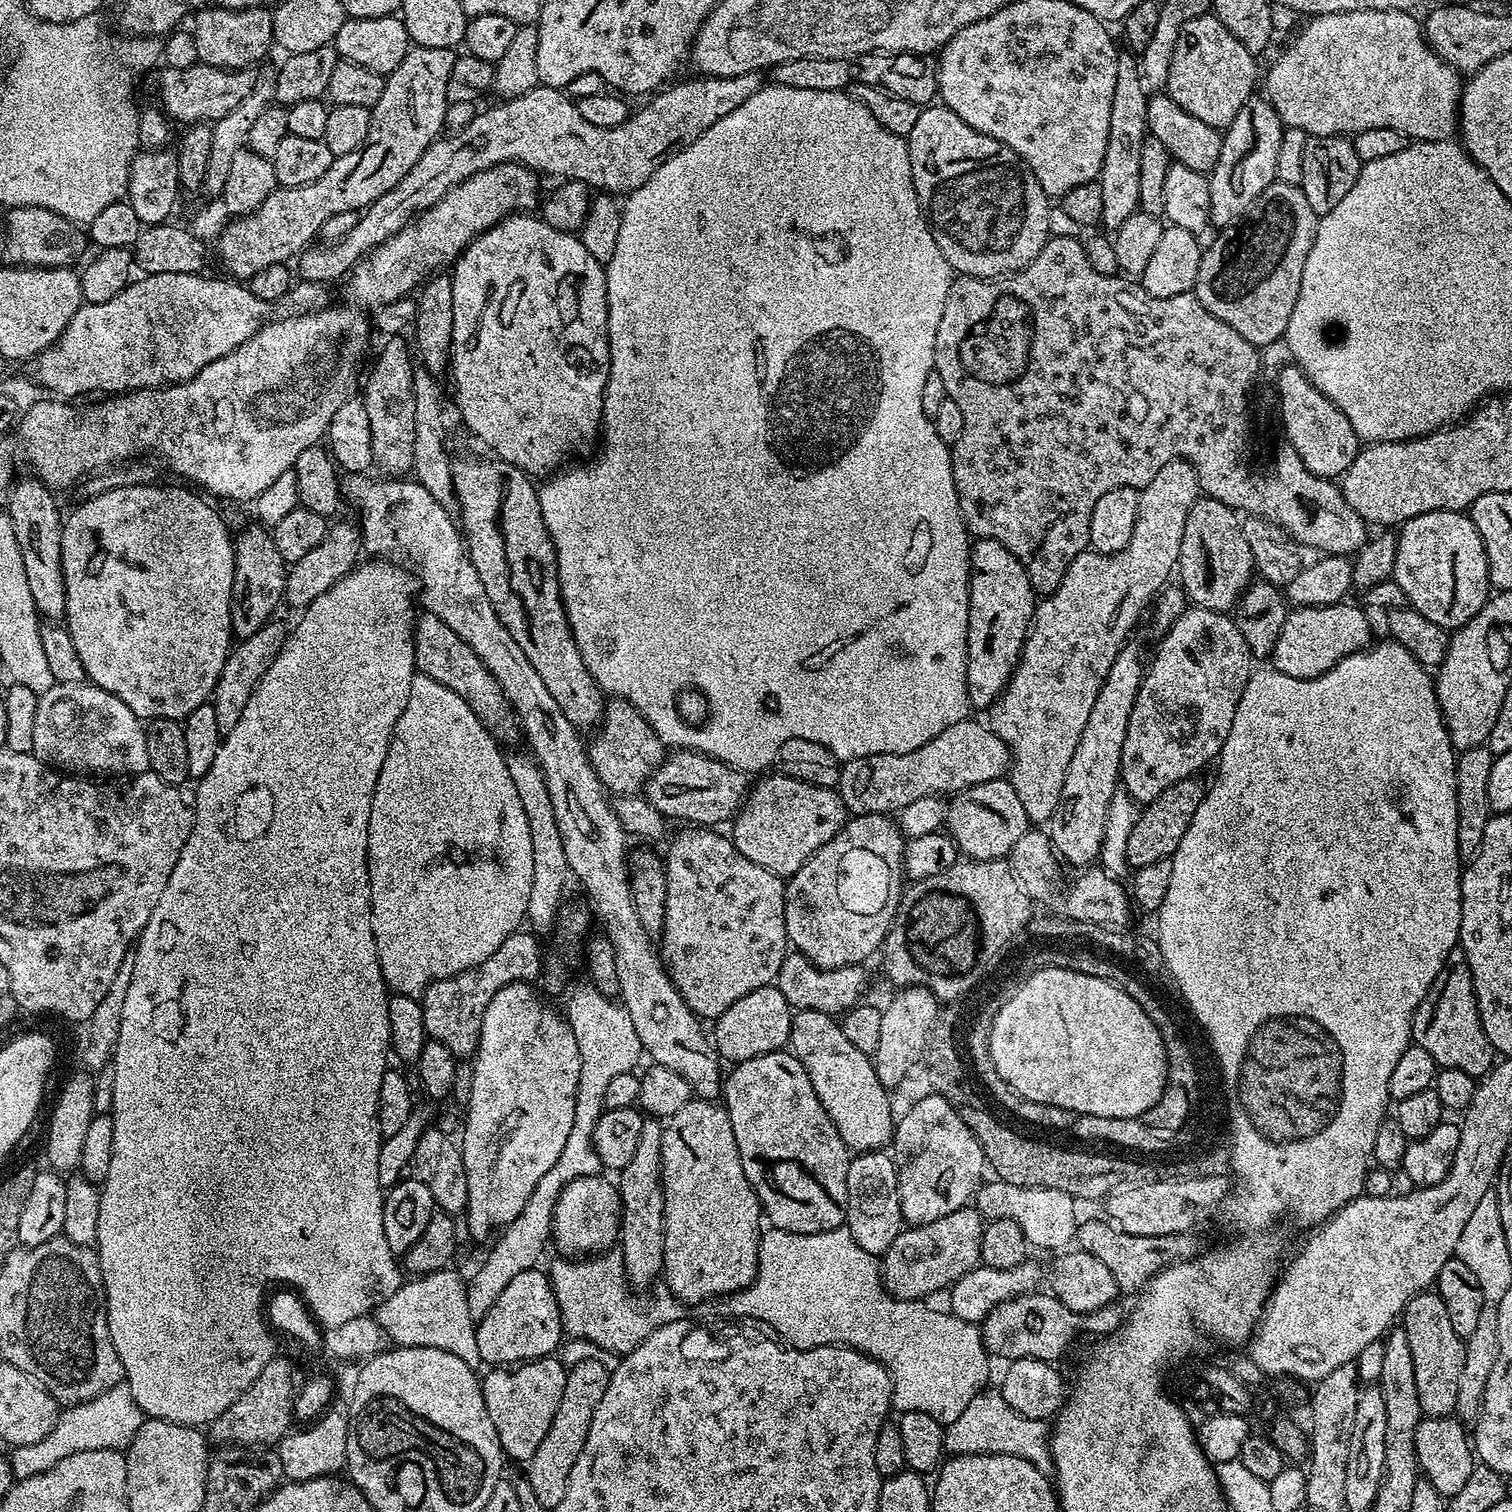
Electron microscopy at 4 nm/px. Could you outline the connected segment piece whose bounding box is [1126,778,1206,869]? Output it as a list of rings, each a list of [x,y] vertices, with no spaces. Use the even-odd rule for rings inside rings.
[[[1189,778],[1182,782],[1174,782],[1174,786],[1170,786],[1156,799],[1145,805],[1145,808],[1137,815],[1135,826],[1127,842],[1128,866],[1138,869],[1152,862],[1171,859],[1174,850],[1178,848],[1178,843],[1182,842],[1182,837],[1186,834],[1195,811],[1202,804],[1206,788],[1198,781],[1199,779]]]

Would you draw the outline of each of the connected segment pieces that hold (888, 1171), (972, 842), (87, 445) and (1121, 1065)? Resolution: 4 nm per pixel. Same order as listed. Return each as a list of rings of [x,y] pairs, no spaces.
[[[884,1150],[853,1155],[848,1162],[846,1186],[848,1187],[846,1227],[850,1230],[854,1242],[858,1242],[858,1246],[862,1246],[862,1250],[866,1250],[868,1255],[883,1257],[884,1251],[906,1227],[898,1198],[896,1163]]]
[[[1008,778],[991,780],[966,788],[955,797],[946,812],[946,828],[957,849],[969,861],[1003,860],[1014,842],[1030,831],[1030,821],[1018,793]]]
[[[328,306],[321,307],[319,310],[308,310],[303,314],[288,315],[292,316],[286,317],[285,320],[269,319],[249,340],[242,342],[242,346],[238,346],[238,350],[210,362],[210,366],[198,370],[198,374],[194,374],[194,378],[181,384],[170,384],[163,388],[138,388],[127,394],[112,394],[101,399],[104,400],[101,404],[92,404],[89,408],[84,409],[75,408],[72,405],[75,403],[65,402],[60,398],[48,398],[52,400],[40,400],[37,404],[30,405],[28,413],[25,416],[23,413],[19,417],[14,433],[16,432],[16,440],[20,443],[20,448],[24,451],[29,466],[32,467],[31,475],[50,489],[68,488],[68,490],[72,490],[81,480],[97,472],[136,462],[141,458],[152,458],[148,456],[157,456],[170,471],[177,472],[184,479],[181,481],[187,482],[205,493],[213,492],[214,495],[221,496],[224,500],[245,500],[245,502],[255,500],[256,496],[262,494],[262,490],[266,490],[266,486],[270,486],[280,475],[295,469],[298,454],[302,454],[302,450],[320,444],[325,439],[334,414],[338,414],[338,410],[347,400],[353,399],[355,392],[352,391],[355,388],[357,391],[356,375],[359,374],[360,363],[363,362],[364,355],[368,352],[369,317],[367,320],[364,316],[332,316]]]
[[[1039,968],[1025,975],[1020,981],[1022,981],[1020,989],[1001,1008],[999,1006],[995,1009],[993,1029],[990,1030],[990,1036],[986,1040],[988,1053],[998,1070],[998,1074],[1002,1074],[1005,1082],[1018,1095],[1039,1104],[1053,1104],[1081,1116],[1098,1115],[1101,1118],[1116,1119],[1141,1117],[1144,1112],[1150,1110],[1162,1100],[1164,1088],[1169,1084],[1168,1055],[1164,1049],[1162,1034],[1158,1030],[1158,1026],[1154,1026],[1150,1014],[1146,1014],[1146,1010],[1142,1010],[1142,1006],[1138,1006],[1138,1002],[1134,1002],[1134,998],[1130,998],[1130,994],[1126,994],[1126,990],[1110,983],[1109,980],[1062,968]]]

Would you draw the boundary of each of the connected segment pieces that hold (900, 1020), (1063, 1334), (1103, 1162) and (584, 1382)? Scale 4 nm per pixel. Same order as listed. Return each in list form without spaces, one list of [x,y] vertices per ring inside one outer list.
[[[913,986],[910,988],[899,989],[895,993],[897,996],[889,1002],[888,1005],[883,1005],[882,1011],[884,1017],[882,1018],[882,1031],[878,1037],[878,1050],[874,1053],[874,1063],[876,1066],[876,1073],[882,1082],[882,1086],[889,1090],[895,1090],[900,1083],[908,1076],[908,1071],[915,1066],[916,1063],[925,1059],[928,1046],[927,1039],[929,1035],[929,1024],[933,1018],[933,1003],[936,1001],[934,993],[929,992],[923,986]]]
[[[1040,1291],[1025,1292],[1002,1302],[982,1321],[984,1346],[993,1357],[1005,1356],[1008,1362],[1028,1357],[1056,1362],[1068,1343],[1083,1330],[1085,1317],[1081,1313],[1072,1312],[1055,1295]]]
[[[968,1112],[965,1122],[978,1138],[985,1163],[995,1172],[993,1175],[997,1179],[1010,1182],[1011,1185],[1042,1186],[1044,1189],[1062,1190],[1065,1195],[1082,1202],[1087,1202],[1091,1196],[1098,1200],[1105,1199],[1118,1186],[1116,1178],[1120,1174],[1122,1162],[1114,1154],[1062,1148],[1055,1146],[1051,1141],[1046,1144],[1034,1144],[1014,1136],[1012,1132],[1008,1132],[1006,1128],[978,1112]]]
[[[580,1360],[573,1368],[569,1367],[567,1373],[566,1390],[562,1390],[562,1402],[558,1402],[554,1422],[550,1422],[546,1438],[538,1442],[538,1450],[534,1450],[526,1464],[526,1479],[534,1489],[538,1502],[549,1510],[562,1502],[566,1486],[570,1486],[570,1470],[574,1470],[574,1462],[578,1454],[582,1454],[582,1446],[586,1446],[586,1434],[590,1430],[594,1410],[598,1410],[598,1402],[602,1402],[602,1394],[606,1394],[610,1368],[600,1360]]]

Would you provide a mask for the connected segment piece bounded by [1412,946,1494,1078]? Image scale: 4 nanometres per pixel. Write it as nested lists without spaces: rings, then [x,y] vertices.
[[[1455,947],[1448,956],[1448,963],[1430,986],[1426,998],[1412,1015],[1412,1039],[1440,1068],[1466,1070],[1466,1074],[1483,1078],[1494,1067],[1494,1049],[1486,1030],[1482,1030],[1482,1018],[1476,1005],[1470,966],[1464,960],[1464,951]]]

